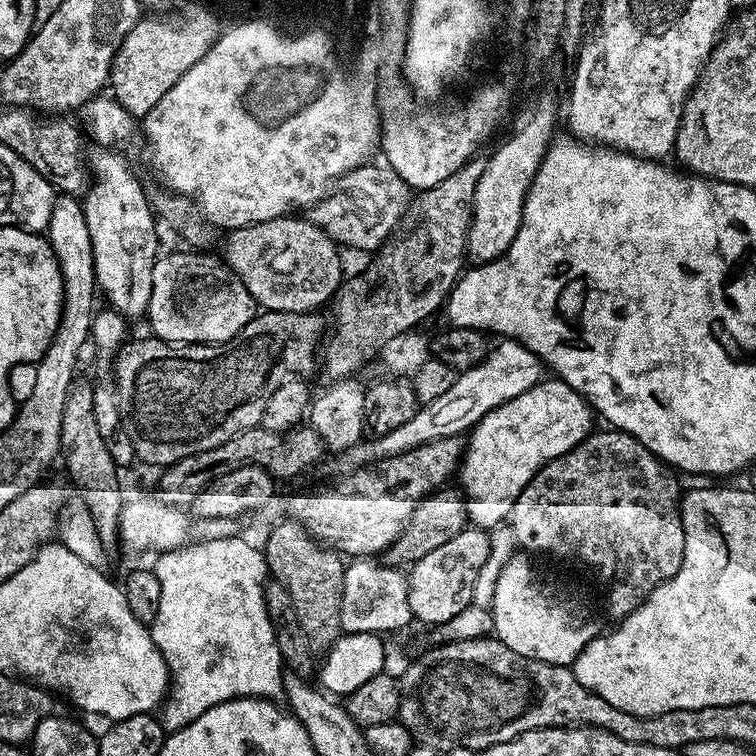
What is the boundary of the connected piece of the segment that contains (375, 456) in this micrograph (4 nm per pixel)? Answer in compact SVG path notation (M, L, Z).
M504 338L499 343L497 348L496 345L489 347L488 356L478 362L478 366L459 373L454 386L450 386L446 394L441 394L434 402L420 405L410 422L398 426L398 430L392 430L385 436L361 439L359 444L349 448L339 457L341 473L347 474L371 464L374 460L384 460L387 456L397 456L406 450L414 450L438 438L467 433L476 427L483 416L490 414L490 410L502 406L502 402L510 402L510 398L518 398L518 394L526 394L526 390L539 384L546 372L540 359L517 340Z

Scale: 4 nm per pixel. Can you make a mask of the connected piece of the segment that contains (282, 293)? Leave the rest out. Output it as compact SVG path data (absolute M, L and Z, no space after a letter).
M299 215L279 216L270 222L258 222L245 228L233 228L224 240L222 259L229 270L236 275L252 295L261 309L269 312L311 312L315 313L324 303L331 301L340 289L340 252L335 240L331 240L314 222Z

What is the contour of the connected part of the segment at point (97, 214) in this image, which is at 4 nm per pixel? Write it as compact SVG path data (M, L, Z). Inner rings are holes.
M96 150L100 152L91 153L90 156L90 176L94 181L94 186L89 187L86 195L82 200L82 207L84 209L84 217L86 218L86 226L90 230L90 242L92 243L92 249L94 250L94 270L96 271L96 287L104 294L105 298L109 300L111 311L120 313L124 317L125 321L132 322L145 315L150 306L150 290L152 289L154 266L158 259L158 253L161 251L159 240L160 236L156 233L156 224L158 225L157 217L154 215L154 209L152 202L149 196L149 193L146 191L144 193L144 188L140 185L139 180L132 174L132 168L119 156L119 151L116 150Z

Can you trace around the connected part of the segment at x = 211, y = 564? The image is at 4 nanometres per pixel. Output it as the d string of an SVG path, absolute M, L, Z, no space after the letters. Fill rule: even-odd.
M243 535L227 536L221 540L201 539L201 544L189 543L183 548L175 548L173 552L161 552L155 557L154 571L158 578L158 586L162 586L162 603L158 605L158 614L150 626L152 640L158 646L162 658L168 667L170 677L170 691L162 705L162 723L169 733L174 733L180 728L185 728L190 722L194 722L202 714L214 706L218 706L227 700L241 700L244 696L250 696L257 700L270 700L280 702L284 700L284 673L286 671L284 661L280 658L278 642L274 638L274 628L268 617L268 602L266 599L266 581L269 579L269 568L264 559L263 551L255 548L248 540L243 540Z

